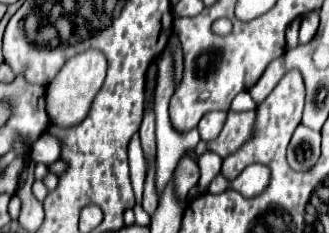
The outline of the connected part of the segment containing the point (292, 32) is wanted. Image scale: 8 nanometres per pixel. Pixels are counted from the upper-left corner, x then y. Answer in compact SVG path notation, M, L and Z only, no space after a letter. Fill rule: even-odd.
M295 18L295 20L287 26L287 32L285 32L287 50L291 50L291 48L297 48L297 46L299 46L299 24L301 24L301 18Z

